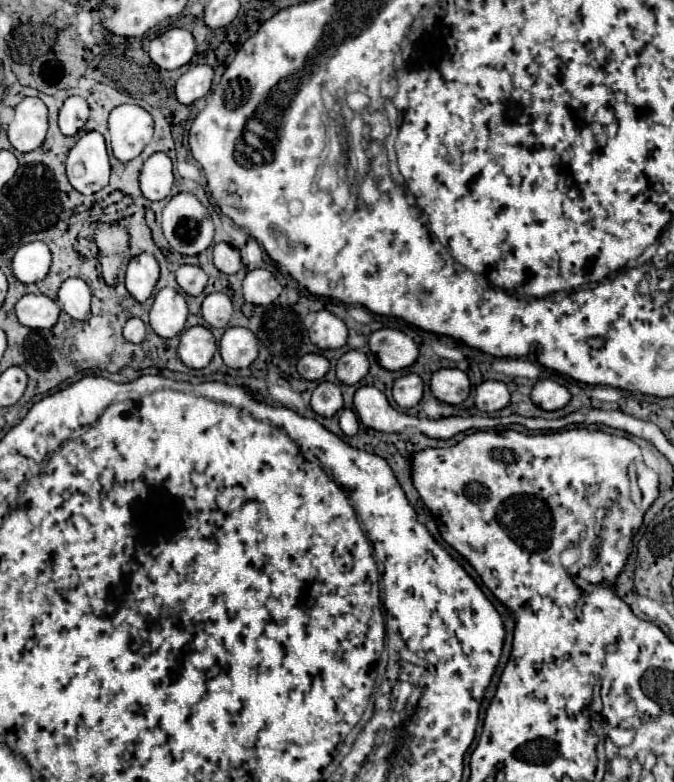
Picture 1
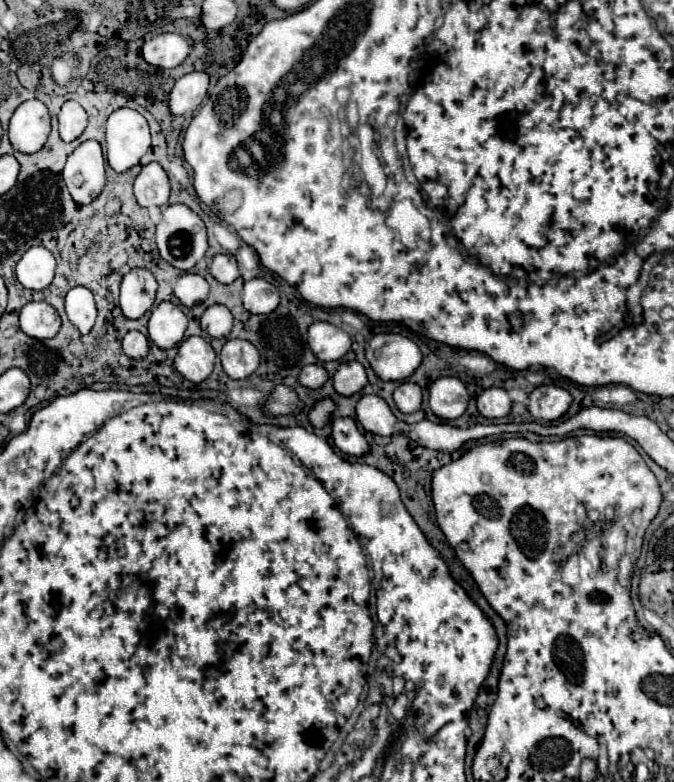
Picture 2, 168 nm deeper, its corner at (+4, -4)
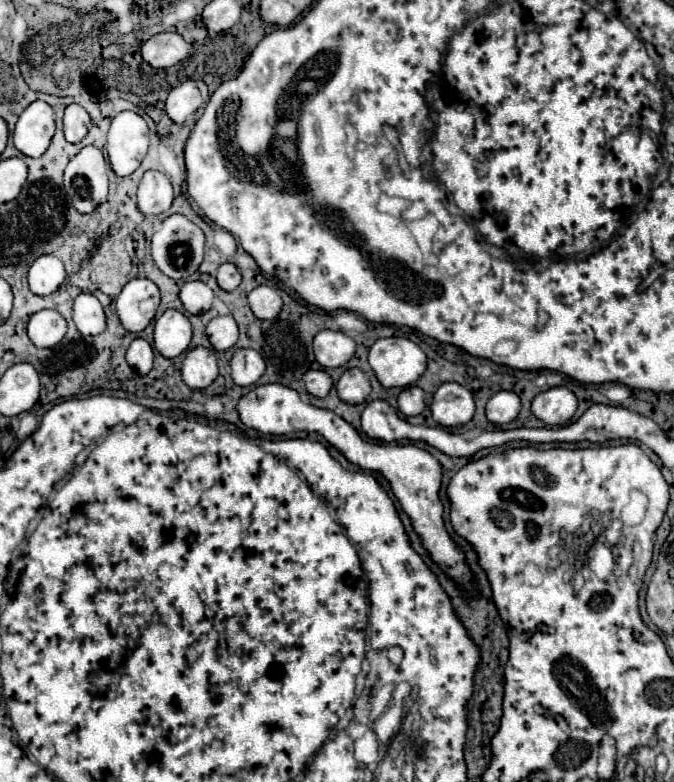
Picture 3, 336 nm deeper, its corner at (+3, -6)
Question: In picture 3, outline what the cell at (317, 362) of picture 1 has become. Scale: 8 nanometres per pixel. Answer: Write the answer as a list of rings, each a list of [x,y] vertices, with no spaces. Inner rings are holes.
[[[310,370],[304,376],[304,384],[312,396],[324,398],[328,394],[328,390],[332,388],[332,378],[324,370]]]

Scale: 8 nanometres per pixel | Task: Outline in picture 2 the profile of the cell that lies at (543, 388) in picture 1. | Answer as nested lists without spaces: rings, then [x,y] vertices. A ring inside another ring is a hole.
[[[539,386],[529,394],[529,412],[539,420],[561,418],[573,402],[573,396],[559,386]]]

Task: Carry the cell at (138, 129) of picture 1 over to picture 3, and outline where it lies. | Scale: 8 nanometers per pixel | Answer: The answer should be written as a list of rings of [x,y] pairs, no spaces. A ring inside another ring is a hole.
[[[120,112],[108,130],[108,160],[118,176],[132,174],[148,150],[148,124],[136,112]]]

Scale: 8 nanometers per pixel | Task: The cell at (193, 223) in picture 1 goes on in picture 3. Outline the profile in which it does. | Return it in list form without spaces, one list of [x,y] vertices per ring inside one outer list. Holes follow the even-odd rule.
[[[184,214],[168,216],[152,236],[152,258],[156,266],[170,278],[182,280],[192,276],[204,260],[204,232]]]

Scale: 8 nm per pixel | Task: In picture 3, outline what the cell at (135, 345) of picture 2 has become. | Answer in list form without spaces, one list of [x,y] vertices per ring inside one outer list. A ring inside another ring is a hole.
[[[134,338],[132,344],[128,346],[126,360],[128,360],[128,364],[130,364],[136,372],[148,374],[150,368],[152,368],[152,360],[154,360],[152,346],[150,346],[144,338]]]

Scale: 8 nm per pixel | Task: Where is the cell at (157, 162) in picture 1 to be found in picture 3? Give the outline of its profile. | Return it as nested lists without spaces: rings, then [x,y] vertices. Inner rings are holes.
[[[148,170],[138,186],[138,208],[144,214],[162,214],[172,204],[172,184],[170,180],[158,172]]]

